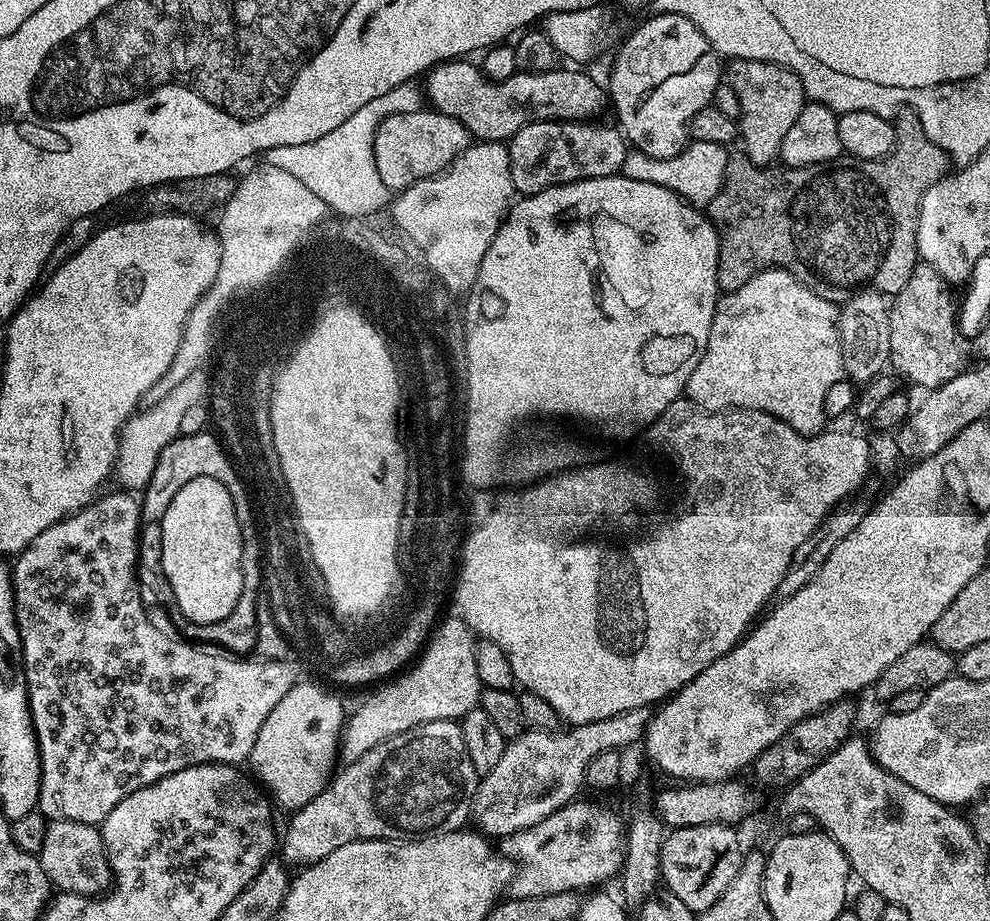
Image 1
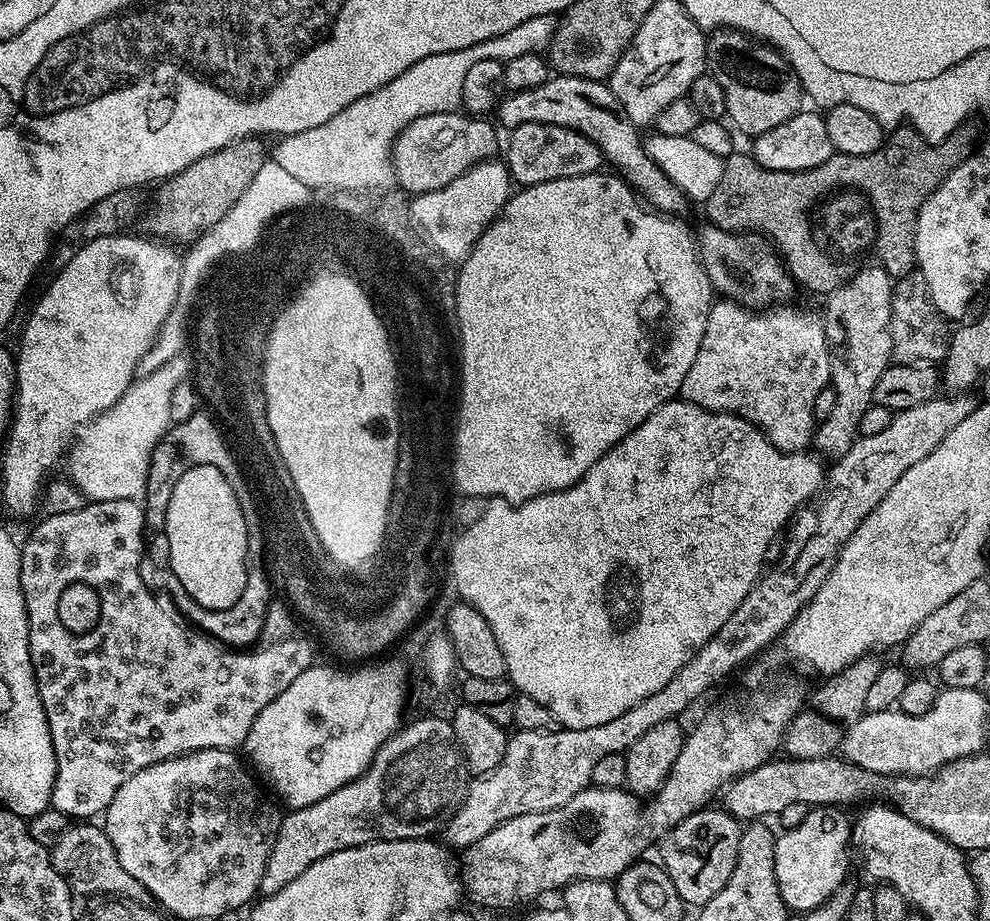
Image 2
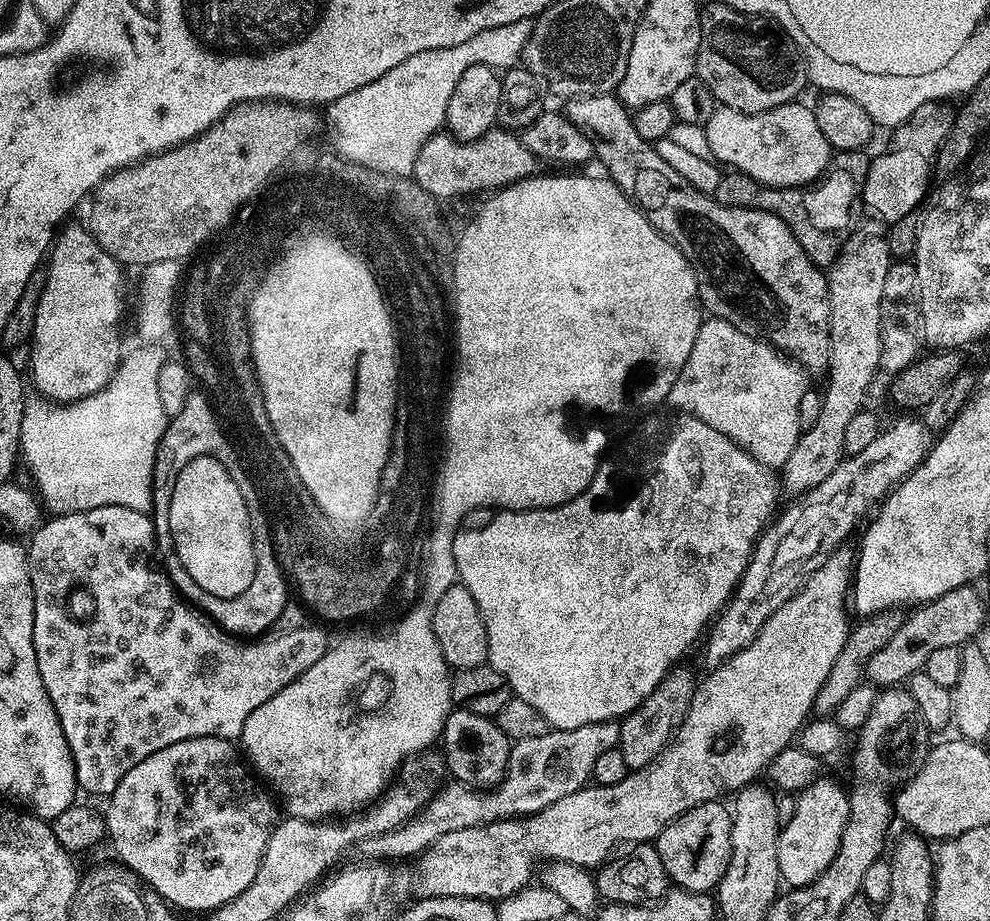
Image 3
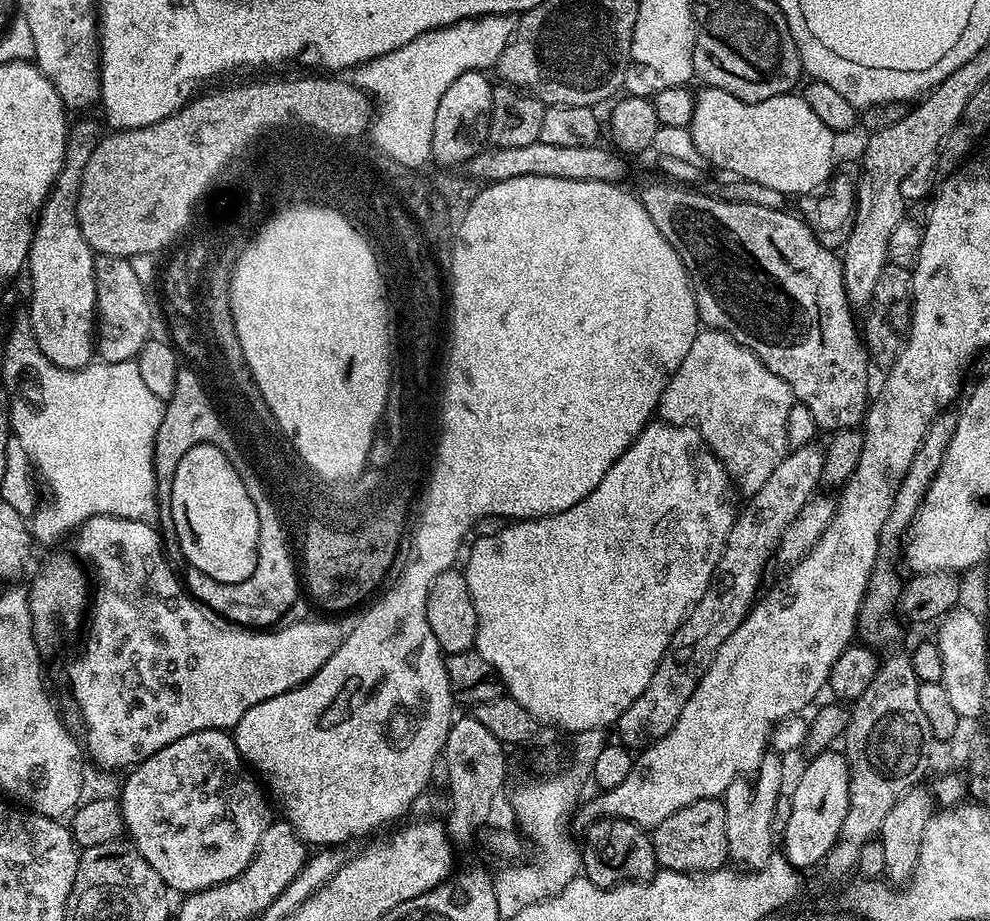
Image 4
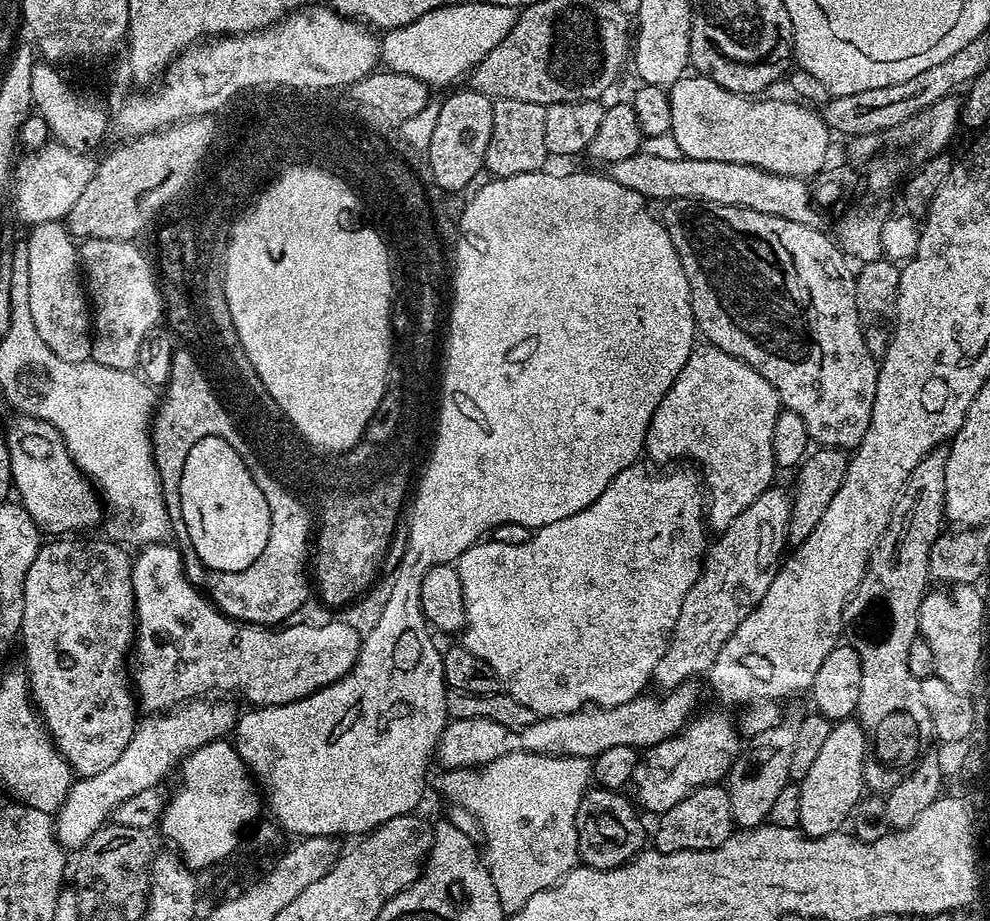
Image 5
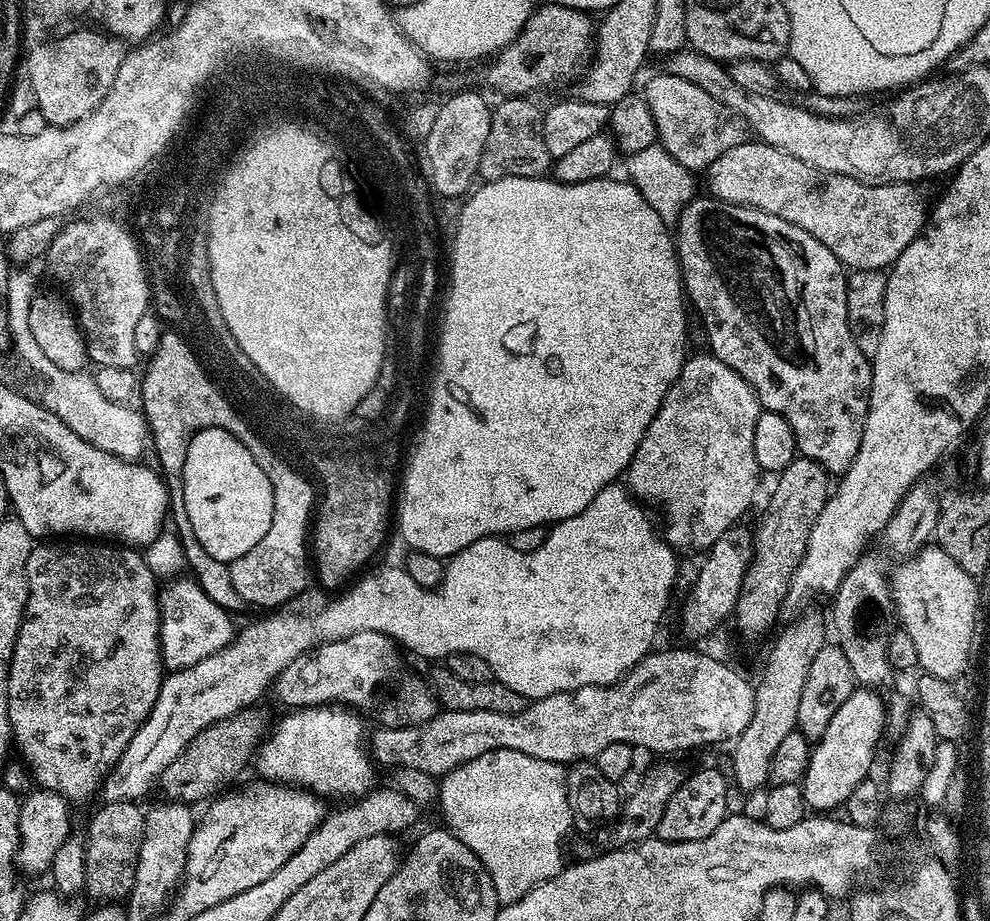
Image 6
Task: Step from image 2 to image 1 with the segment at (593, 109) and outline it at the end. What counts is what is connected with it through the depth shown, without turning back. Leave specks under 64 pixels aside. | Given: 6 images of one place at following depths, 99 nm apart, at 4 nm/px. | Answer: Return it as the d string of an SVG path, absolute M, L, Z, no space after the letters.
M461 58L459 60L445 60L443 64L437 64L435 68L431 69L427 73L426 79L423 81L422 88L426 93L426 100L428 100L433 109L437 112L441 112L442 114L446 114L447 116L453 116L454 118L458 118L458 122L462 122L462 126L466 126L466 130L468 131L469 137L475 138L480 142L507 142L511 140L512 135L518 130L522 130L522 126L526 126L527 124L533 124L534 122L538 122L539 120L587 120L589 118L599 117L599 112L603 110L604 104L606 108L606 92L603 87L600 88L595 84L594 81L591 80L590 77L584 73L584 70L578 70L582 72L571 72L568 68L563 68L563 66L557 66L552 69L551 72L522 72L517 71L510 78L506 78L505 80L490 80L487 79L481 71L479 67L476 68L472 64L467 64L469 61L467 59Z

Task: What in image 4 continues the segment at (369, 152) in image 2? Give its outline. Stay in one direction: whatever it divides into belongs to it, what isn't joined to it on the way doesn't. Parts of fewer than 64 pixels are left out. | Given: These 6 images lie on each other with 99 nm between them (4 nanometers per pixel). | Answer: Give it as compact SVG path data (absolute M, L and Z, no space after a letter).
M490 14L475 16L469 20L459 20L445 28L435 28L408 42L390 54L374 58L368 64L362 64L351 73L351 83L358 88L368 88L380 97L381 115L377 120L376 138L380 147L387 149L395 157L396 163L413 169L423 169L424 163L432 160L432 139L434 138L434 114L438 114L438 102L446 94L446 86L458 78L458 74L467 72L484 72L495 69L502 50L516 33L517 17L512 14Z

